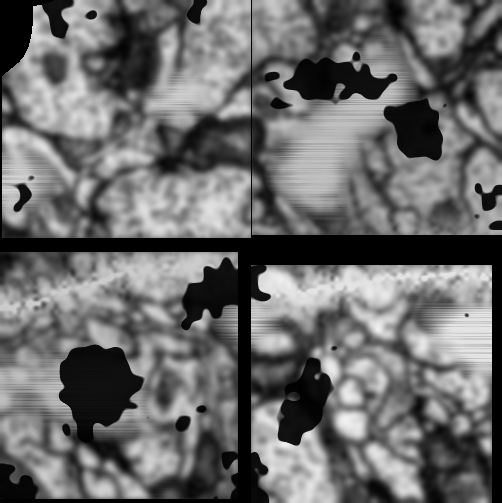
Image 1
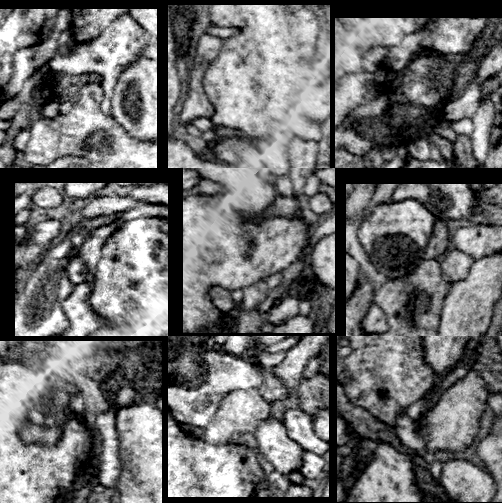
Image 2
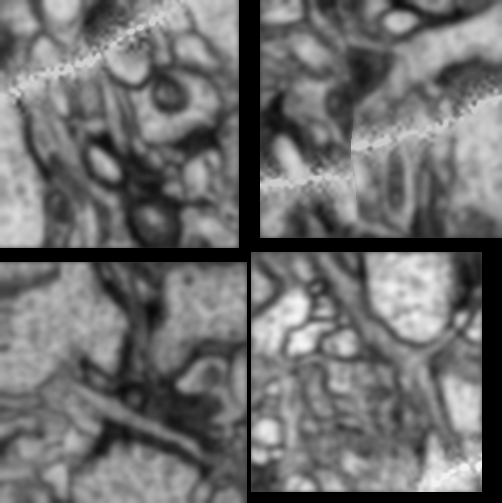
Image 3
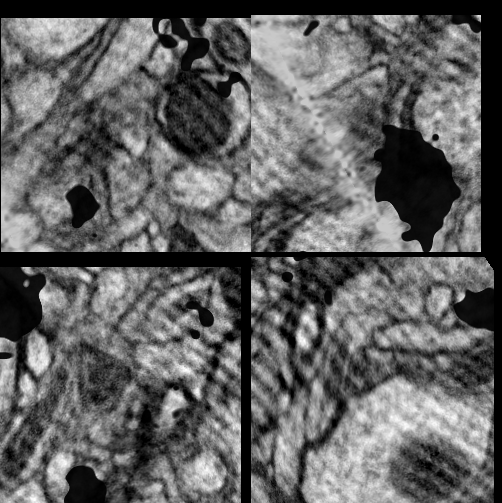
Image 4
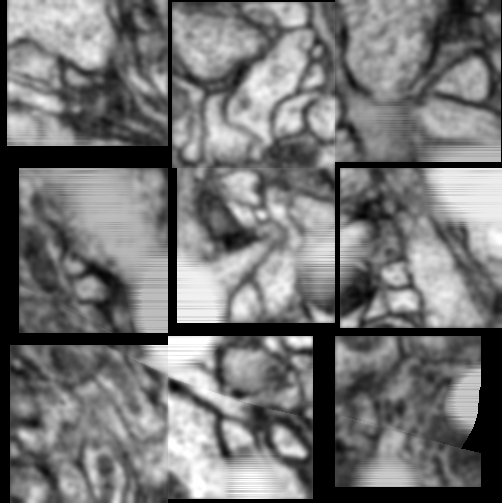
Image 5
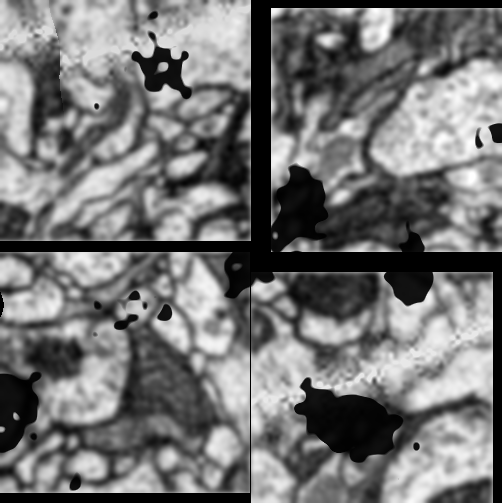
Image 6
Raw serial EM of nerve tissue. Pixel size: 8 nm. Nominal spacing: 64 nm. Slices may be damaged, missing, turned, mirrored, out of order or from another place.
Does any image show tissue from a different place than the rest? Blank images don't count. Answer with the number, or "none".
none

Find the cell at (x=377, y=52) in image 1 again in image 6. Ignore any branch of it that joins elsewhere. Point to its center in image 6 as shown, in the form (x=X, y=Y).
(x=161, y=285)

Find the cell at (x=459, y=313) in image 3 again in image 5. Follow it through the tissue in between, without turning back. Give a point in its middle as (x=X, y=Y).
(x=422, y=84)

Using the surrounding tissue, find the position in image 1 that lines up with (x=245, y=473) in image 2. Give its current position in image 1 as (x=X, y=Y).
(x=306, y=37)

